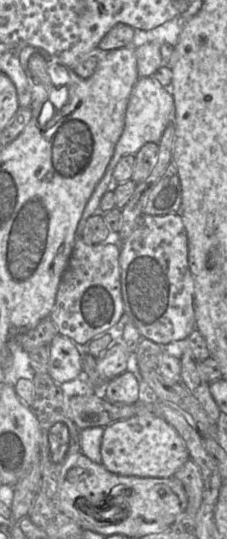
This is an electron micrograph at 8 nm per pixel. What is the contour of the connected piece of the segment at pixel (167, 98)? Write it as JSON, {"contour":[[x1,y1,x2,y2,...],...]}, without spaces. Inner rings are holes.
{"contour":[[139,77,128,102,123,133,115,146,114,154,103,178,95,187,84,208,77,226,76,236,82,238,82,232,87,220,99,212,100,201,103,195,109,190,113,179,113,171,117,163,126,155,136,155,147,143,153,142,159,144,165,129,169,124,174,123,174,105,174,99,169,88,162,87,153,77]]}

